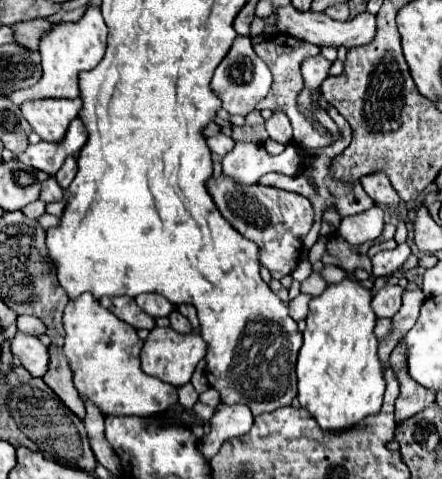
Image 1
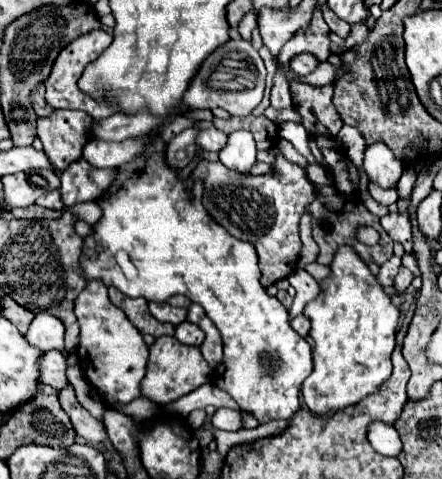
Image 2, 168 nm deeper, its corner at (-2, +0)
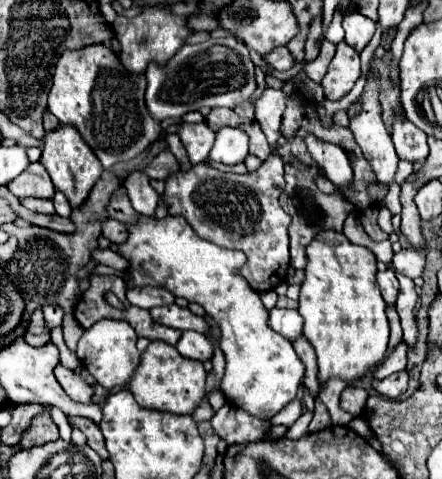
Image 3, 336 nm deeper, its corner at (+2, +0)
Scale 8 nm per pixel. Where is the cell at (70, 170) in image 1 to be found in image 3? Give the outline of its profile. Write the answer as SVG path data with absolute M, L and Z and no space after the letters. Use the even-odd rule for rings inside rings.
M57 192L55 198L53 198L53 202L55 202L55 214L57 214L57 216L67 218L67 216L71 214L71 206L69 206L69 200L65 198L65 194Z

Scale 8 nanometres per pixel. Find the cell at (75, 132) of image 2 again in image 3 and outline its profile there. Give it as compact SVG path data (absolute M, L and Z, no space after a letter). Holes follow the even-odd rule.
M59 126L57 130L45 134L41 164L47 168L55 188L59 192L67 194L71 208L77 208L85 202L93 184L99 180L99 176L103 172L101 162L95 158L95 154L89 150L89 146L85 146L85 140L79 136L79 132L73 126Z

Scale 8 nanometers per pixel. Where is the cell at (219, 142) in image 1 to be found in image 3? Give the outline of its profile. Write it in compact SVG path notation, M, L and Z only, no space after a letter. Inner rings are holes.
M183 122L177 130L177 136L181 138L181 144L187 150L187 156L191 160L191 166L197 166L199 162L203 162L213 146L215 140L215 132L205 124L187 124Z

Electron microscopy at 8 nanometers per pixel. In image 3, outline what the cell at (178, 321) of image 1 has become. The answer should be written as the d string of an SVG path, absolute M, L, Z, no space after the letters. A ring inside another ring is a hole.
M189 330L181 334L181 340L177 342L177 350L179 350L181 356L185 356L189 360L205 362L205 360L213 358L213 346L211 346L211 342L203 334L189 332Z

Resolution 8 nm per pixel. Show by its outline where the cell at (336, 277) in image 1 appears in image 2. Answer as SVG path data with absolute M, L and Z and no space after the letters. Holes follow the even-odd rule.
M319 262L307 264L307 266L305 266L305 270L307 270L313 278L317 278L317 280L325 280L325 278L331 274L331 268L329 268L329 266L321 266Z

